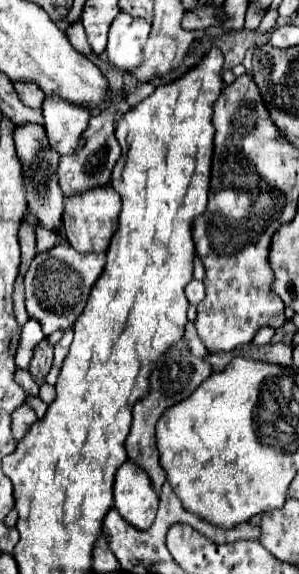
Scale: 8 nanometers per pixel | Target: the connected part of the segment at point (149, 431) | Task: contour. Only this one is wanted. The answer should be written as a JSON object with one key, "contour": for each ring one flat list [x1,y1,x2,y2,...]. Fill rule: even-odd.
{"contour":[[181,340,179,344,171,346,163,356,159,356,159,360,155,362,155,368,149,376,149,392,141,400,137,400,137,404,133,408,133,424,131,424,131,432,127,436,125,448,127,448,129,460,133,460,135,464,139,462,143,466,143,470,149,474,153,488,157,492,165,482,165,470,161,468,159,450,157,450,157,442,155,442,157,420,161,418,161,414,167,406,177,404,177,402,185,400,187,396,191,396,195,392,195,388,209,376,211,376,211,364,207,364,203,358,195,358,191,354,189,346,185,344,185,340]]}

